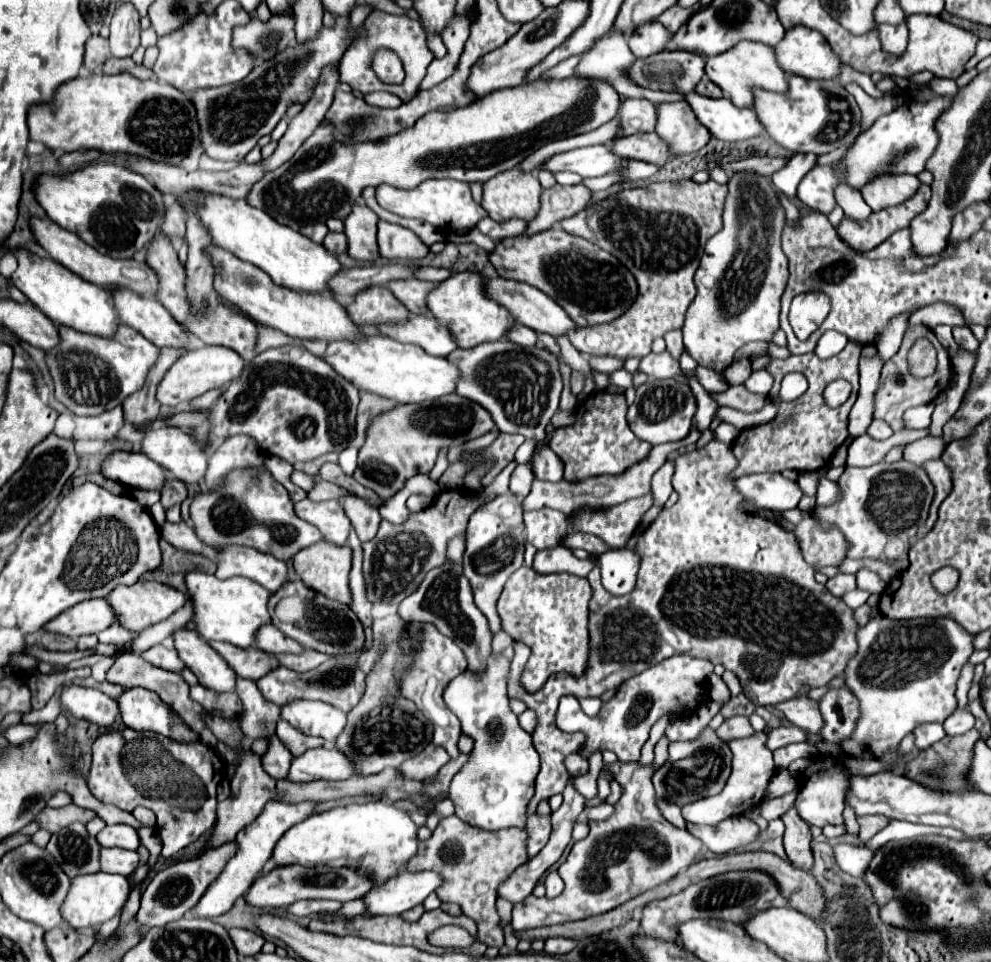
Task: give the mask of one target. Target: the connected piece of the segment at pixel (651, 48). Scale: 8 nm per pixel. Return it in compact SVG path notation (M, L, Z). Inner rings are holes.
M653 20L653 22L637 28L637 32L629 38L629 48L637 58L653 56L657 52L667 50L671 36L673 34L661 22Z

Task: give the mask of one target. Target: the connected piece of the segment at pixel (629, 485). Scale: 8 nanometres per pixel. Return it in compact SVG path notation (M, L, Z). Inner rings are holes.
M693 430L687 438L679 440L679 442L669 442L669 444L659 444L659 446L653 446L647 460L643 462L637 462L635 466L631 466L627 472L623 472L621 476L599 476L599 478L589 478L589 480L583 480L583 482L577 482L577 484L569 484L569 482L541 482L541 480L533 480L531 484L531 492L523 498L523 510L541 510L541 508L555 508L555 510L561 510L565 512L567 516L571 516L575 510L581 510L581 508L598 509L598 508L611 508L611 506L617 506L629 498L641 498L645 494L649 494L649 484L651 484L651 478L653 474L665 464L665 458L679 450L681 446L687 446L687 444L695 444L699 440L699 432Z

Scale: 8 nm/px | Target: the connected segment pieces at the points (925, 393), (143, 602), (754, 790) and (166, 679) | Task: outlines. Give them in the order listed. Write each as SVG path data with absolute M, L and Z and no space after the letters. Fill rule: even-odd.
M915 326L915 328L907 330L899 352L883 366L883 374L881 374L881 384L879 384L877 398L875 398L875 414L873 416L885 420L895 432L899 432L899 430L903 430L903 414L905 414L905 410L909 410L913 406L921 406L921 404L933 402L939 396L939 392L949 388L949 384L951 384L951 360L949 360L949 354L939 344L939 340L935 338L933 330L927 330L925 326ZM917 338L927 338L933 346L937 346L937 354L939 354L937 372L933 376L929 376L929 378L923 378L923 380L913 378L909 374L909 370L907 370L907 352L911 350L911 346L915 344Z
M135 582L133 586L117 586L109 596L107 596L107 602L113 606L113 610L119 614L119 620L121 620L121 626L127 628L129 632L143 632L145 628L161 622L161 620L167 620L171 614L175 614L179 608L185 606L185 594L171 588L171 586L165 586L161 582Z
M757 732L757 734L749 736L749 738L739 738L739 740L727 742L731 752L733 752L733 772L731 772L723 792L717 794L717 796L701 798L701 800L697 800L693 804L687 804L683 808L683 818L687 822L693 822L693 824L719 824L721 820L725 820L729 816L743 814L745 810L757 806L765 796L765 788L767 788L771 776L775 774L773 754L767 750L765 740L767 740L765 734Z
M121 654L117 660L115 660L115 664L109 668L109 672L107 672L107 680L111 682L111 684L119 684L119 686L123 686L123 688L147 688L147 690L153 690L155 694L159 694L159 698L169 706L169 708L173 708L173 712L177 714L177 716L181 716L181 720L185 722L185 724L189 724L199 736L201 736L201 740L205 742L205 744L209 744L209 746L213 746L215 744L215 736L211 734L211 730L203 724L203 720L201 720L201 706L199 704L195 704L191 698L189 698L189 684L181 678L181 674L177 674L177 672L167 672L167 670L161 670L161 668L157 668L157 666L151 666L149 662L145 662L141 656L137 656L137 654Z

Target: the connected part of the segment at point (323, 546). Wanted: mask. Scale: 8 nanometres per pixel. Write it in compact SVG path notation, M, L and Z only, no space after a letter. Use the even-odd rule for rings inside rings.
M317 542L295 556L295 572L305 586L341 604L351 604L351 554L353 550L349 546Z

